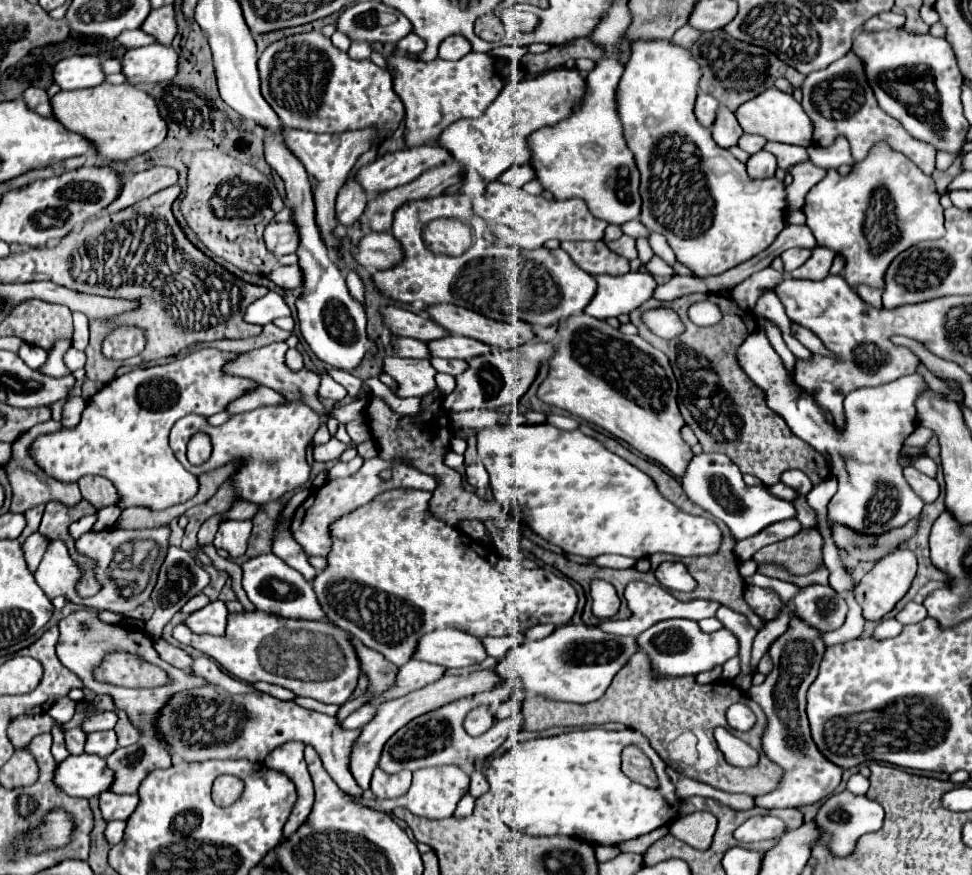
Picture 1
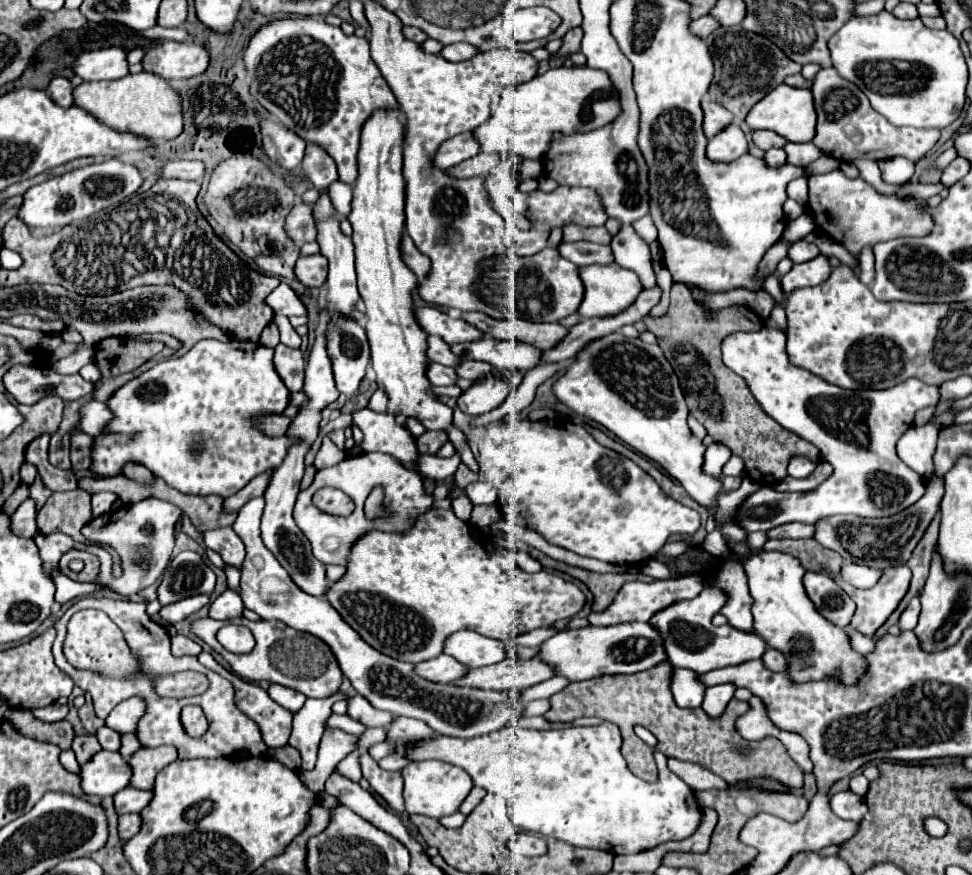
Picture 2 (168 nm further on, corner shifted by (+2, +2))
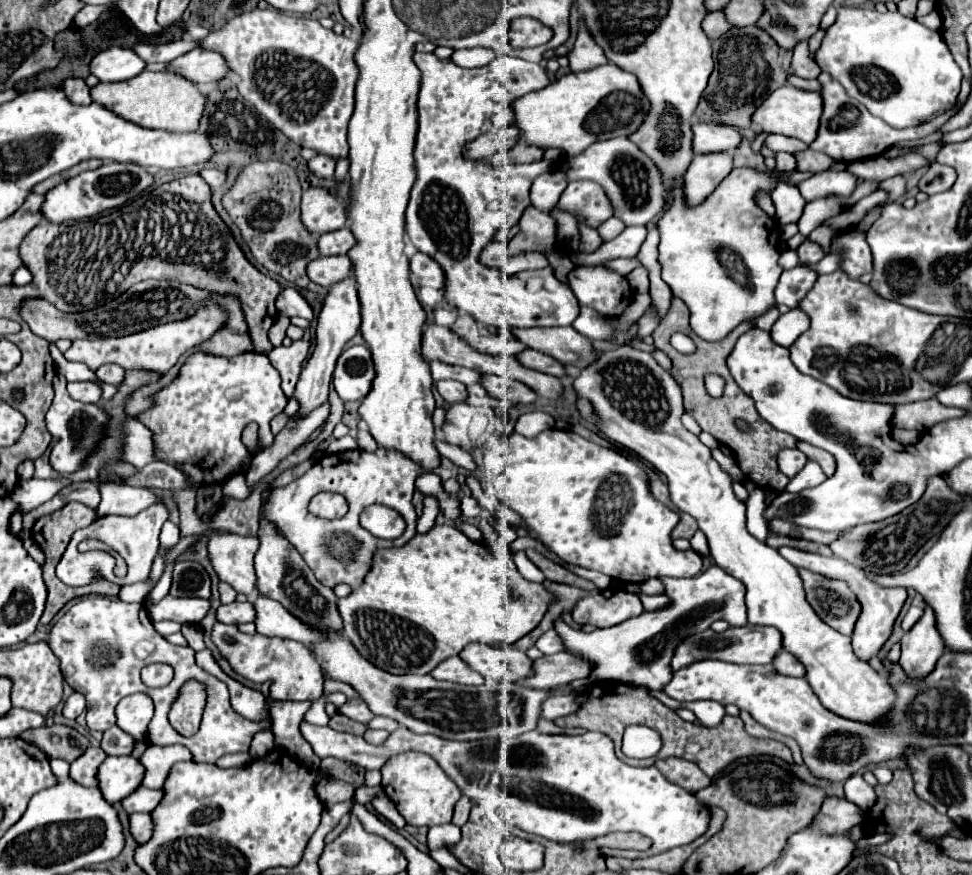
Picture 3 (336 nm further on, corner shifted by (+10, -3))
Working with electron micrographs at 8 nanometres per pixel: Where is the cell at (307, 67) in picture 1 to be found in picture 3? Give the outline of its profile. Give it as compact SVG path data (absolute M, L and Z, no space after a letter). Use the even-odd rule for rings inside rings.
M252 10L252 12L246 12L246 14L240 14L238 18L232 18L230 22L224 24L222 30L218 32L212 32L208 34L206 38L202 38L198 42L200 48L206 48L206 50L214 50L218 54L222 54L226 58L226 64L230 66L230 72L234 72L240 82L238 82L238 92L272 124L276 126L284 136L288 136L292 142L304 146L304 148L312 148L316 150L318 154L326 154L326 156L332 156L334 160L342 160L348 156L348 142L346 142L346 132L348 132L348 122L350 122L350 116L354 112L354 88L356 88L356 82L358 82L358 66L356 66L356 60L354 60L354 54L360 46L358 40L350 40L346 36L338 36L334 34L332 30L326 30L324 26L320 26L318 20L314 18L302 18L302 16L294 16L294 14L284 14L284 12L278 12L278 10Z

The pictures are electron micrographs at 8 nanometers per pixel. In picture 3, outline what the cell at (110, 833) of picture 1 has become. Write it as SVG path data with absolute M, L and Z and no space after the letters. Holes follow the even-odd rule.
M130 814L130 834L138 844L144 844L152 836L150 814Z

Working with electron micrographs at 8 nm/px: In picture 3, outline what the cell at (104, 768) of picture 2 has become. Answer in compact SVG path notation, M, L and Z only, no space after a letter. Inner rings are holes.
M108 756L98 768L98 788L106 802L120 802L124 796L132 794L142 780L144 768L132 756Z

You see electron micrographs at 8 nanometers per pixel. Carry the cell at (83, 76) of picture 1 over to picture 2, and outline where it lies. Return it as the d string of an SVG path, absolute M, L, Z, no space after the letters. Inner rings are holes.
M122 47L86 51L74 61L74 71L84 81L120 79L130 73L128 61L126 61L126 51Z

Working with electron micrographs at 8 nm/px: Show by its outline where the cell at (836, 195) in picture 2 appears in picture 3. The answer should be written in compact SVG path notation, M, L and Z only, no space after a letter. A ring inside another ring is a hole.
M820 172L814 174L812 178L804 180L800 186L800 192L806 202L816 200L816 198L826 198L826 196L850 196L856 188L856 178L850 172Z

